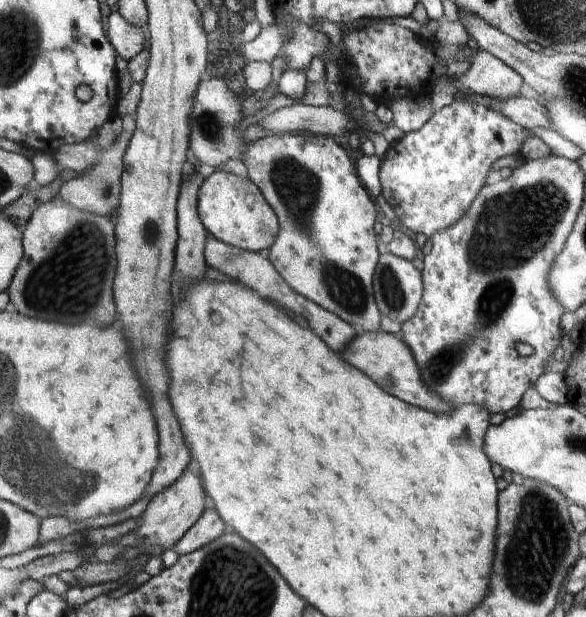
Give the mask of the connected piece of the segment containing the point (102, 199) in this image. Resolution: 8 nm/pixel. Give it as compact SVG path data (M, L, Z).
M124 115L120 118L122 123L121 132L115 137L114 143L111 146L102 148L102 158L100 161L96 165L93 165L91 170L89 170L84 176L69 180L67 184L60 187L58 196L69 204L75 205L75 208L90 213L97 213L104 217L116 213L116 209L120 203L122 189L122 158L136 127L134 116Z

